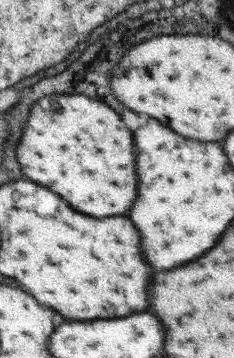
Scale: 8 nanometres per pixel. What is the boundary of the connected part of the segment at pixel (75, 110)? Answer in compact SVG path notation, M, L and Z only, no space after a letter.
M88 96L40 98L28 116L16 154L30 180L48 186L88 216L124 216L138 196L134 136L116 110Z

